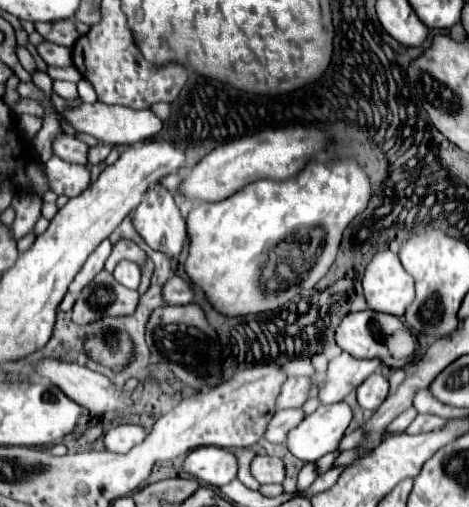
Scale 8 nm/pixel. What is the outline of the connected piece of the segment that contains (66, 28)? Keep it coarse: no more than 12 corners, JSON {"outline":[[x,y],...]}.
{"outline":[[71,20],[37,22],[35,30],[53,44],[71,48],[77,30]]}

